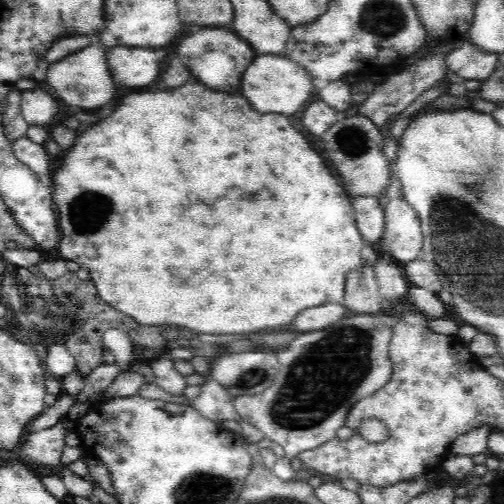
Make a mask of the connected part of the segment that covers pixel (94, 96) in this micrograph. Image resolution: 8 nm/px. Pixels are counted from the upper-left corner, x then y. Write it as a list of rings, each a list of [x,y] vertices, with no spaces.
[[[88,46],[62,61],[54,62],[48,70],[48,84],[56,90],[56,95],[66,104],[76,104],[82,108],[96,108],[114,98],[114,79],[106,60],[104,50],[100,46]]]

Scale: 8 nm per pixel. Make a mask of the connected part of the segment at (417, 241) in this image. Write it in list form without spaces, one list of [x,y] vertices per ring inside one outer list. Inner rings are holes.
[[[394,197],[385,207],[385,231],[380,244],[402,265],[419,258],[423,234],[417,212],[404,198]]]

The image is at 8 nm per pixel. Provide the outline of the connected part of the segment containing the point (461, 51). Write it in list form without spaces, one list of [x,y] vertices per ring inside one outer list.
[[[466,39],[448,49],[445,61],[447,70],[459,77],[484,82],[496,69],[498,53],[482,52]]]

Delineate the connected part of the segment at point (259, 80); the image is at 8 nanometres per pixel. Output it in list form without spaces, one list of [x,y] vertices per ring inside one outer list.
[[[258,54],[242,74],[242,92],[258,112],[298,112],[312,98],[312,78],[301,64],[280,54]]]

